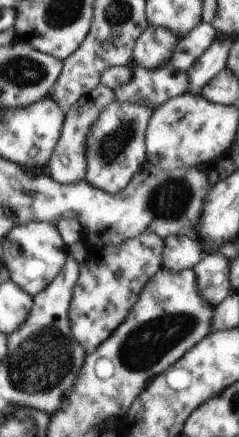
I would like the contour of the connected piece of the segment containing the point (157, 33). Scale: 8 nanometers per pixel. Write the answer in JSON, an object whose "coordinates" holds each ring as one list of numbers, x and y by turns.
{"coordinates":[[149,26,137,39,133,63,146,70,161,69,179,41,169,28]]}

